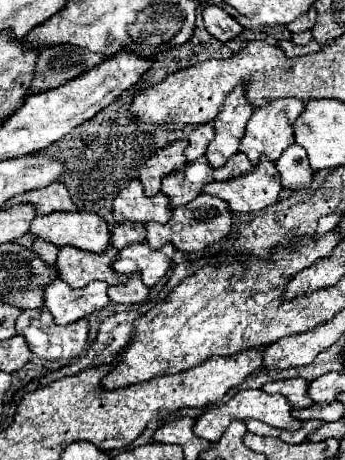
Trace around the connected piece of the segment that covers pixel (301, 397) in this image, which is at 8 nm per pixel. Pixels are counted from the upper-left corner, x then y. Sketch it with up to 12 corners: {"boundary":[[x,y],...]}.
{"boundary":[[301,377],[269,381],[261,389],[281,393],[293,407],[311,407]]}

